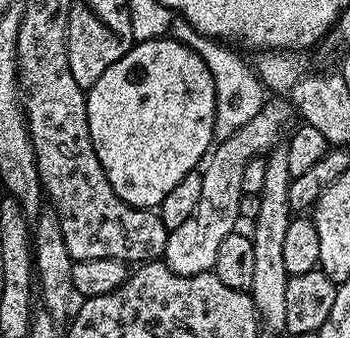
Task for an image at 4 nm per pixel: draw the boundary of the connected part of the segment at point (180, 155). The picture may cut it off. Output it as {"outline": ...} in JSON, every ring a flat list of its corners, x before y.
{"outline":[[169,38,143,40,135,43,134,47,128,50,128,54,124,54,124,58,120,58,120,62,112,62,112,66,108,66,108,70,104,70,104,74,100,74,100,78,96,78,94,85,86,92,86,113,96,158,100,158,100,166,104,166,104,174,108,178,108,182,112,182,112,190,133,208,154,210,164,202,164,198,168,198,168,190,173,190,176,182,180,182,180,178,184,178,184,174,195,171,207,159,208,153,215,143,216,86,212,82,212,74,208,70,208,66,204,66,204,58,200,58,200,54,188,50,188,46]]}

